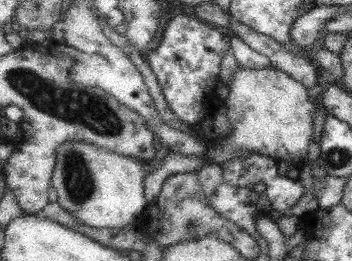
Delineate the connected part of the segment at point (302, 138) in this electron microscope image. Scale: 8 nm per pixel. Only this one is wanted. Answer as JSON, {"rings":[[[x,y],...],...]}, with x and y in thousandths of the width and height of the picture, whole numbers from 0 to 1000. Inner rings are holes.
{"rings":[[[773,257],[682,261],[659,287],[648,333],[639,398],[651,418],[651,460],[662,467],[659,510],[636,525],[619,556],[591,567],[585,605],[628,628],[659,605],[682,605],[699,582],[739,582],[784,613],[827,613],[838,628],[869,613],[895,429],[864,322]]]}

